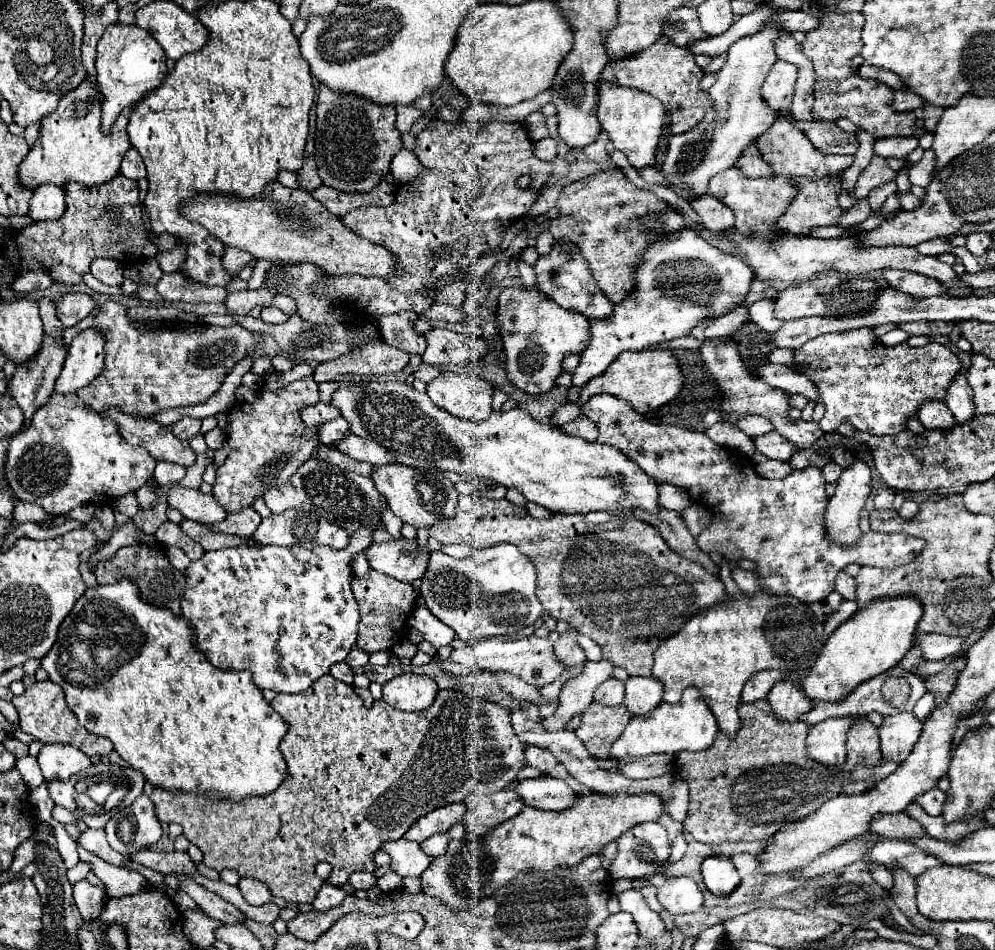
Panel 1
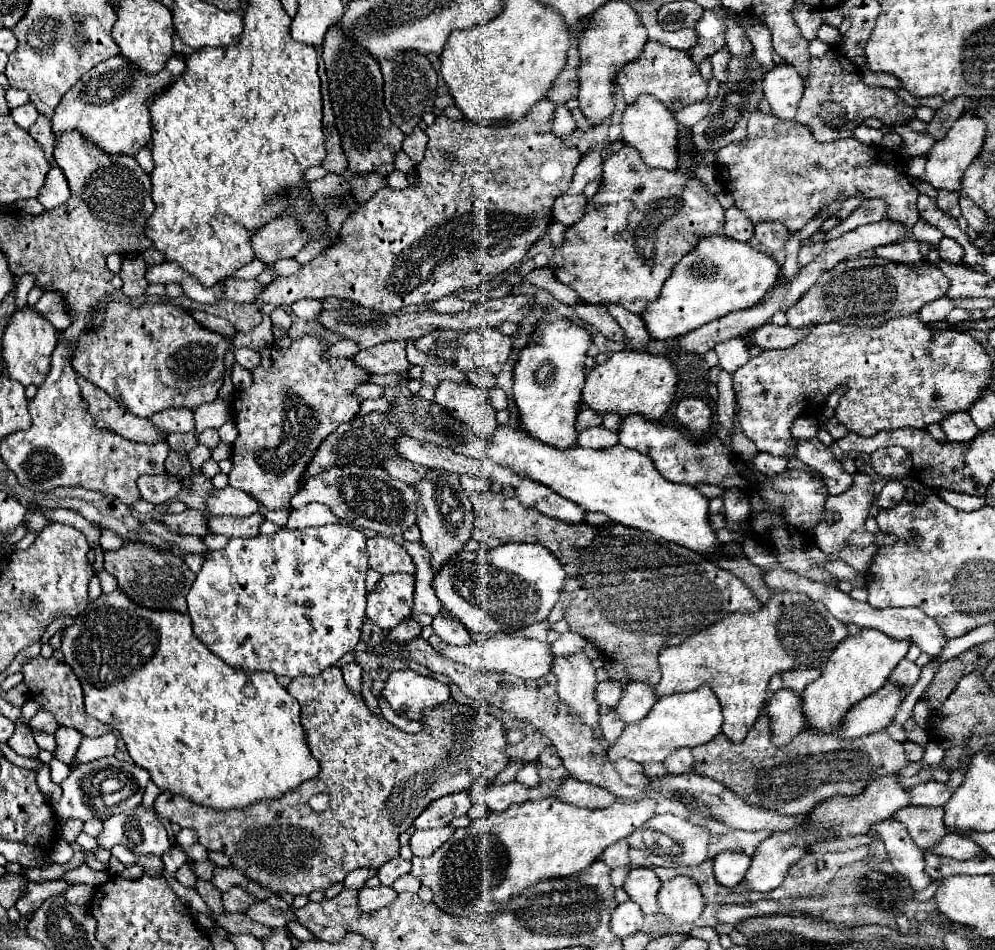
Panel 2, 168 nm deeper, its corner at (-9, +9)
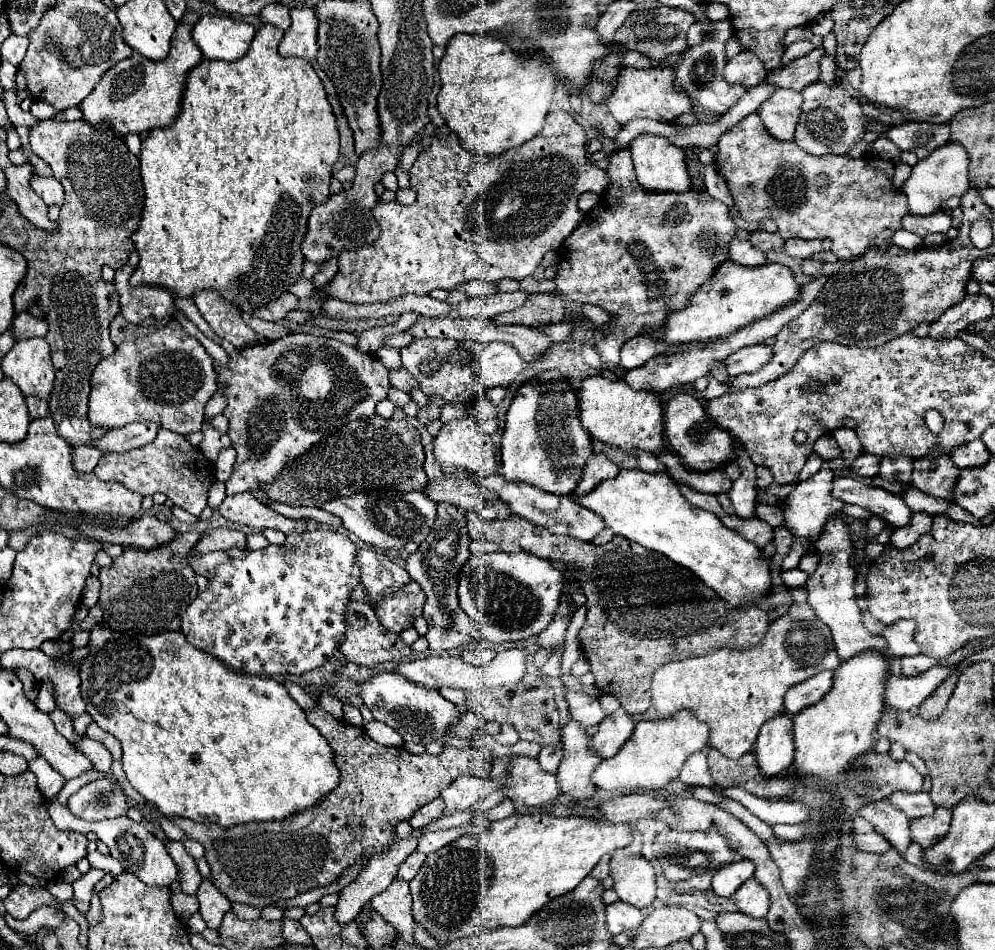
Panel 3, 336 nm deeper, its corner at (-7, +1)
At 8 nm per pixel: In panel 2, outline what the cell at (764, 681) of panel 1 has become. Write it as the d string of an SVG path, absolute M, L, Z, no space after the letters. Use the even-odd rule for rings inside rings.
M809 668L809 670L789 670L783 674L777 674L771 678L771 692L777 690L793 690L797 694L801 694L805 690L807 684L811 684L813 680L817 680L821 676L819 668Z

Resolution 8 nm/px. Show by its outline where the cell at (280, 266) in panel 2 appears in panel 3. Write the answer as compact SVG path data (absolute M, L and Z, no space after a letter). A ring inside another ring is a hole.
M305 276L295 278L295 282L289 286L289 292L293 292L299 298L311 298L311 294L315 292L315 286L311 280L307 280Z

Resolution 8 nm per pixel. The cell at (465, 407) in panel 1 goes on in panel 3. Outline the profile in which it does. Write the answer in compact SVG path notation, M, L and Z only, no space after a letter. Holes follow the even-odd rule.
M471 416L445 422L433 440L433 448L435 448L435 458L443 470L465 470L481 478L497 472L495 444L491 436L487 436Z

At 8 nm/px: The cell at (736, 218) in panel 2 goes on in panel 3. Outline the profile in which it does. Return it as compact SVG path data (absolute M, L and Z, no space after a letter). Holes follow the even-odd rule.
M741 238L731 240L729 258L735 260L737 264L743 264L743 266L761 266L767 262L763 252L753 248L753 244L749 240L741 240Z

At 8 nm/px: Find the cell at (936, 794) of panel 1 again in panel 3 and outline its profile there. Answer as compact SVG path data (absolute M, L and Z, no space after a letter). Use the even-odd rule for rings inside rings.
M893 792L889 796L889 802L895 804L897 808L901 808L911 820L913 818L921 818L921 816L929 816L935 812L935 804L931 800L931 796L927 792Z

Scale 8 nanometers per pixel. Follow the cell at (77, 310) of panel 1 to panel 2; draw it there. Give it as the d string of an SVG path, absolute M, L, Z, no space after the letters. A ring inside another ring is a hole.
M45 292L33 306L33 310L43 318L47 318L57 330L65 330L71 324L71 316L65 312L61 296L55 292Z

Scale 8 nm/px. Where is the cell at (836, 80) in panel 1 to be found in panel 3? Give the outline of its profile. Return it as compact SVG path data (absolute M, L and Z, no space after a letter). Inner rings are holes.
M817 80L801 90L803 106L801 118L795 130L795 144L801 146L805 152L815 156L825 154L847 154L857 142L863 140L871 118L863 114L863 104L859 98L853 98L841 84L829 86L823 80Z

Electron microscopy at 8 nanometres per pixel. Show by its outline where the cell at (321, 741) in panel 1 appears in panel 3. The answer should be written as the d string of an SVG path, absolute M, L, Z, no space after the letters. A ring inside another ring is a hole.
M309 684L307 694L317 702L313 708L305 710L307 722L313 724L319 734L327 740L327 744L333 750L335 766L341 772L339 784L335 790L331 790L325 798L317 802L315 808L307 808L301 812L295 812L293 816L285 820L275 822L249 822L249 824L237 824L233 828L221 828L217 824L199 824L189 818L181 816L169 816L171 824L179 826L187 838L193 838L203 844L205 858L211 866L211 880L213 884L231 900L241 902L249 906L263 908L267 904L275 904L277 900L295 898L303 892L309 892L313 888L323 888L335 884L343 872L353 866L355 862L361 862L363 856L379 856L389 850L389 846L395 840L395 826L403 820L411 820L413 814L429 804L431 800L439 798L441 792L457 778L461 776L479 776L489 778L491 774L491 750L481 750L477 756L477 746L465 746L465 748L453 748L445 746L439 756L431 756L427 752L413 754L405 748L387 748L377 744L367 736L367 732L359 726L347 724L343 718L333 718L319 702L321 692L317 686Z

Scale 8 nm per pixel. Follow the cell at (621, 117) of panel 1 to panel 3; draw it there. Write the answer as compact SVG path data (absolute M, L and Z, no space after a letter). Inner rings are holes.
M639 134L631 144L629 150L633 154L633 164L637 172L637 180L643 188L655 192L685 192L691 188L691 180L685 168L685 152L683 148L675 146L661 134Z

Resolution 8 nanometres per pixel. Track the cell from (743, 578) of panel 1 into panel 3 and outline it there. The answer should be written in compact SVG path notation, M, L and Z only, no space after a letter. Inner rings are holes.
M897 620L883 628L883 638L889 644L889 652L893 656L919 656L919 644L915 642L917 624L913 620Z

